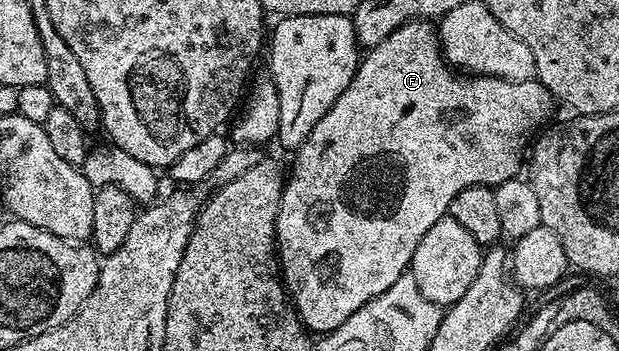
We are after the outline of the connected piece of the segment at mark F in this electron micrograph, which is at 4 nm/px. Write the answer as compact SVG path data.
M424 18L410 20L401 28L394 29L382 42L378 42L363 53L350 86L342 90L338 102L330 106L330 110L321 118L318 126L314 126L314 130L304 139L304 143L295 153L297 156L292 164L292 172L290 168L287 173L276 219L276 246L286 291L300 316L300 321L304 323L309 333L333 332L338 326L342 326L342 322L346 322L346 318L350 318L350 314L354 314L354 310L358 310L378 294L390 290L390 286L394 286L394 282L398 282L398 278L409 271L414 250L426 234L426 230L430 230L434 222L448 215L448 207L450 202L454 202L454 194L470 186L479 184L495 186L507 180L517 179L521 175L530 141L549 123L548 115L552 112L554 98L544 84L535 78L503 80L497 76L461 74L453 70L442 55L437 29L433 25L431 28L428 24L431 23Z

